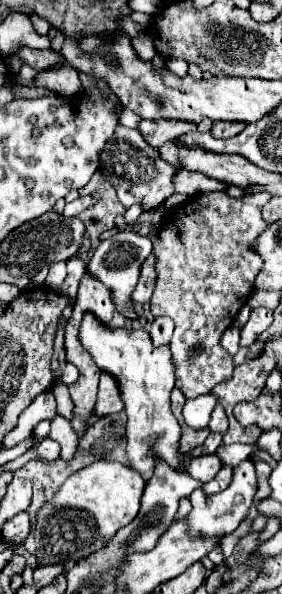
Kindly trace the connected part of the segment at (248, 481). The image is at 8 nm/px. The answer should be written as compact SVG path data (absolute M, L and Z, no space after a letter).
M249 459L235 467L231 485L225 491L221 491L219 495L203 495L201 489L195 489L189 495L193 509L185 517L185 521L189 523L189 537L207 539L207 537L225 537L225 535L233 533L239 527L239 523L249 515L249 507L253 503L255 491L257 491L257 477L255 477L255 467Z

